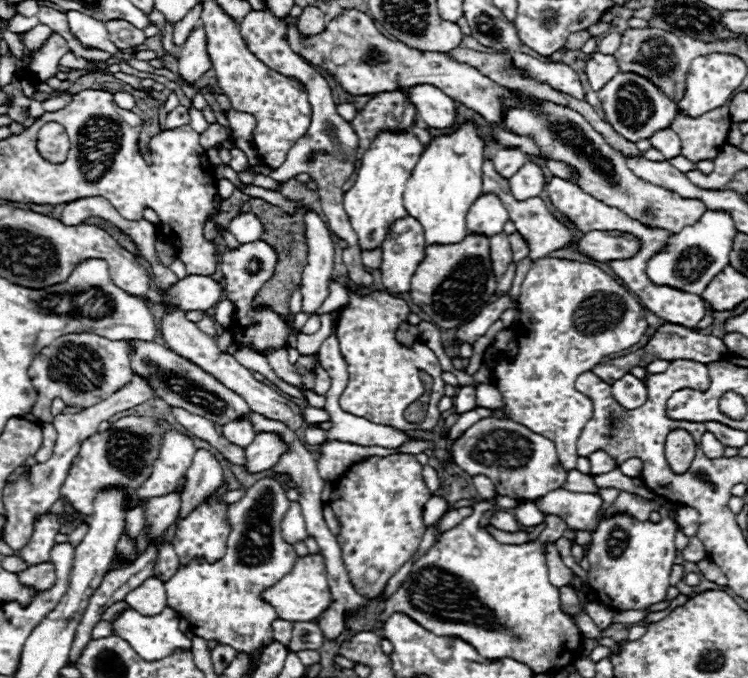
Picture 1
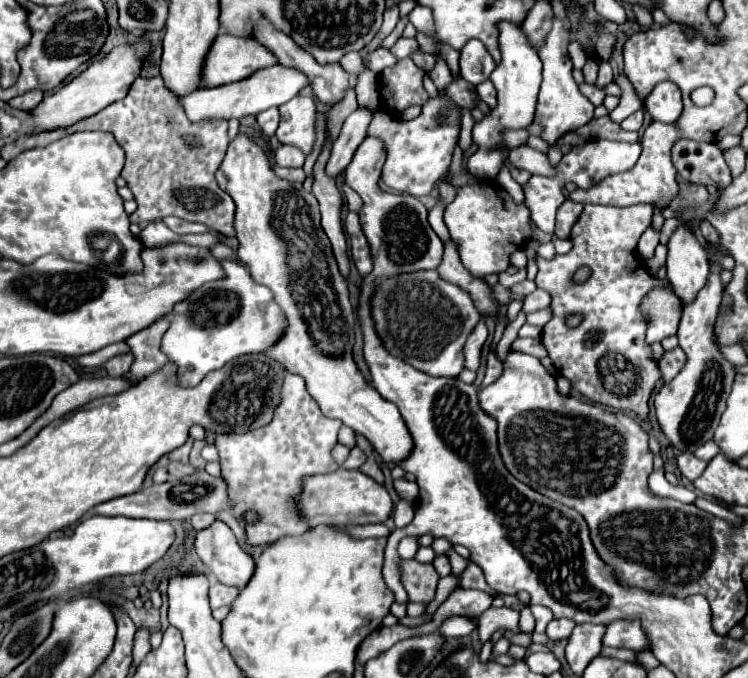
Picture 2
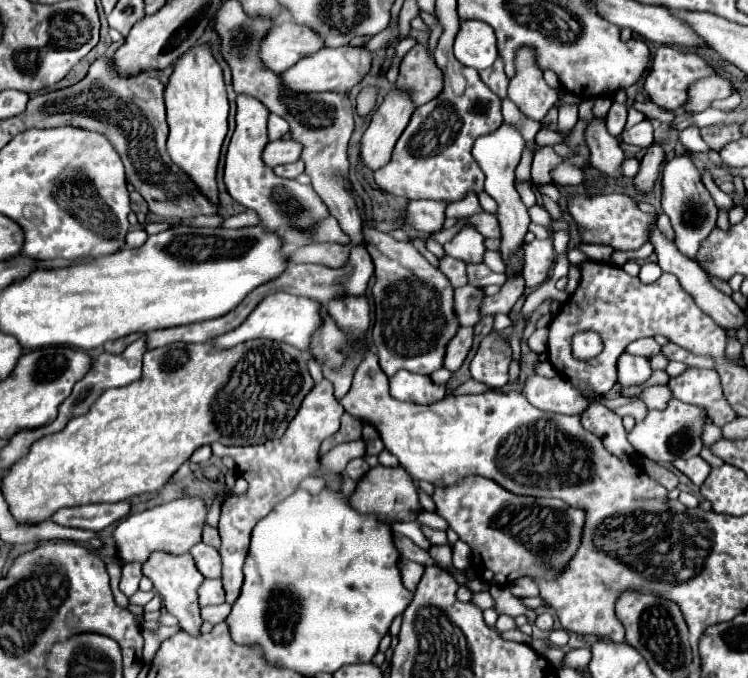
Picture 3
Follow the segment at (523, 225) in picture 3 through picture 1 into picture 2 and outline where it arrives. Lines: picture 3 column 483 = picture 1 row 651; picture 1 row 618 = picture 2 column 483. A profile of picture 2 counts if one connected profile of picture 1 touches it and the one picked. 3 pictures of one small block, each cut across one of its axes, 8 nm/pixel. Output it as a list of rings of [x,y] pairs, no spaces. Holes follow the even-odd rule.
[[[502,22],[500,28],[500,50],[502,50],[502,62],[492,72],[490,80],[494,82],[498,90],[498,104],[480,120],[474,124],[472,138],[478,150],[468,158],[468,170],[476,178],[496,178],[500,168],[504,166],[504,130],[520,130],[528,128],[534,120],[538,90],[542,84],[542,62],[538,54],[532,50],[528,38],[522,34],[522,26],[514,26],[512,22]]]

